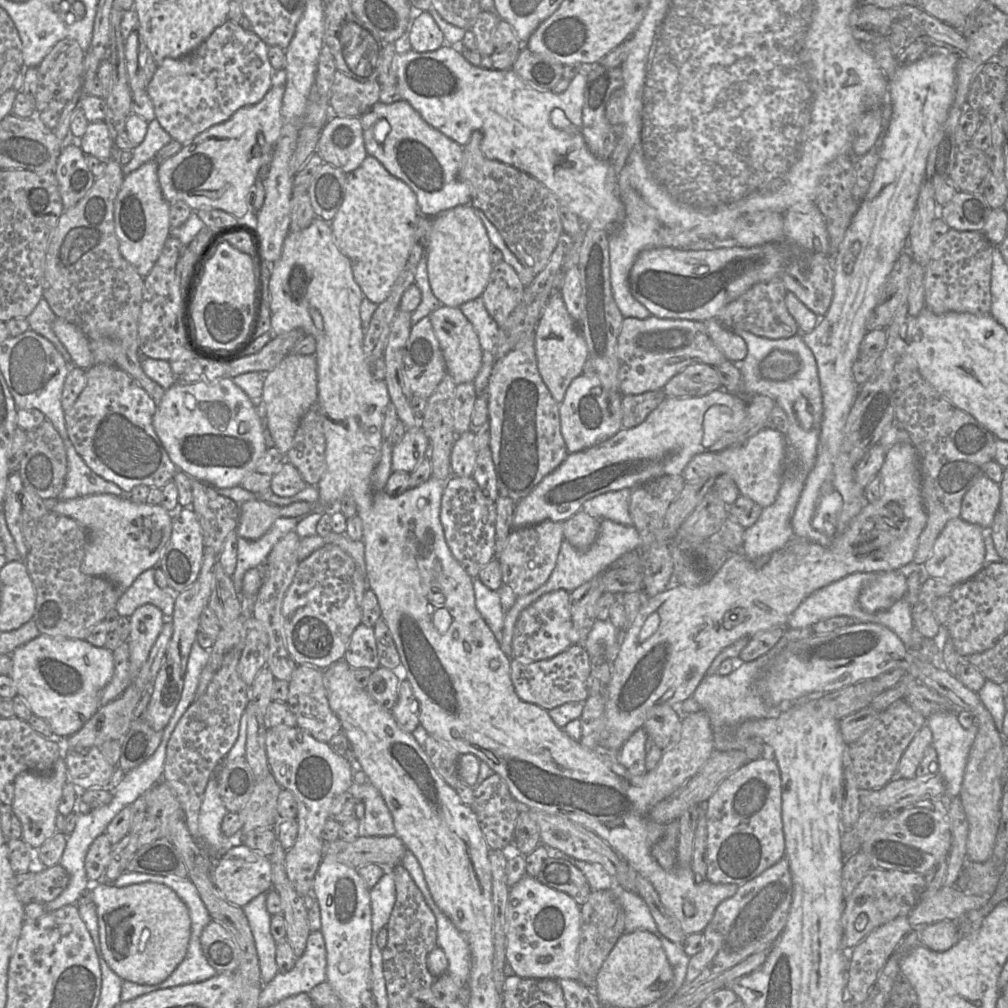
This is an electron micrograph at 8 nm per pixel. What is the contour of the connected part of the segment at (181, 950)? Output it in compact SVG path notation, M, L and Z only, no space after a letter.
M100 881L90 886L97 909L102 955L123 980L140 985L165 981L184 960L191 937L187 905L170 887L144 882L125 887Z

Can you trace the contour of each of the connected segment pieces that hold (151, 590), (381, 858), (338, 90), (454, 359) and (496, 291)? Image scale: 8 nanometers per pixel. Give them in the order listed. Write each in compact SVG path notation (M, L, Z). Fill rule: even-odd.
M155 568L142 572L132 585L121 594L115 610L120 616L130 617L144 604L152 604L163 613L163 623L173 614L175 599L157 586L154 578Z
M396 835L358 836L353 841L339 838L323 845L323 855L333 855L340 863L353 868L375 863L381 866L384 872L401 864L406 850L408 849Z
M336 70L329 97L331 115L360 117L379 102L380 90L378 80L359 82Z
M441 306L433 311L429 315L429 318L440 344L446 365L446 372L451 375L456 385L474 381L482 366L483 350L471 322L459 307L449 306Z
M505 261L494 264L488 284L482 293L484 305L490 316L503 327L520 303L524 286L517 273Z

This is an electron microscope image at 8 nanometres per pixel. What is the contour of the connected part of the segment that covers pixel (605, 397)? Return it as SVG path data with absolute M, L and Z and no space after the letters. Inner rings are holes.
M582 374L572 380L559 404L561 433L569 453L595 446L622 428L622 396L607 390L596 374Z

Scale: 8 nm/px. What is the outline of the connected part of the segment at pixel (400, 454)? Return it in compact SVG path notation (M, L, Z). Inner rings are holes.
M422 427L407 429L401 441L393 445L392 470L413 472L426 457L429 444Z

